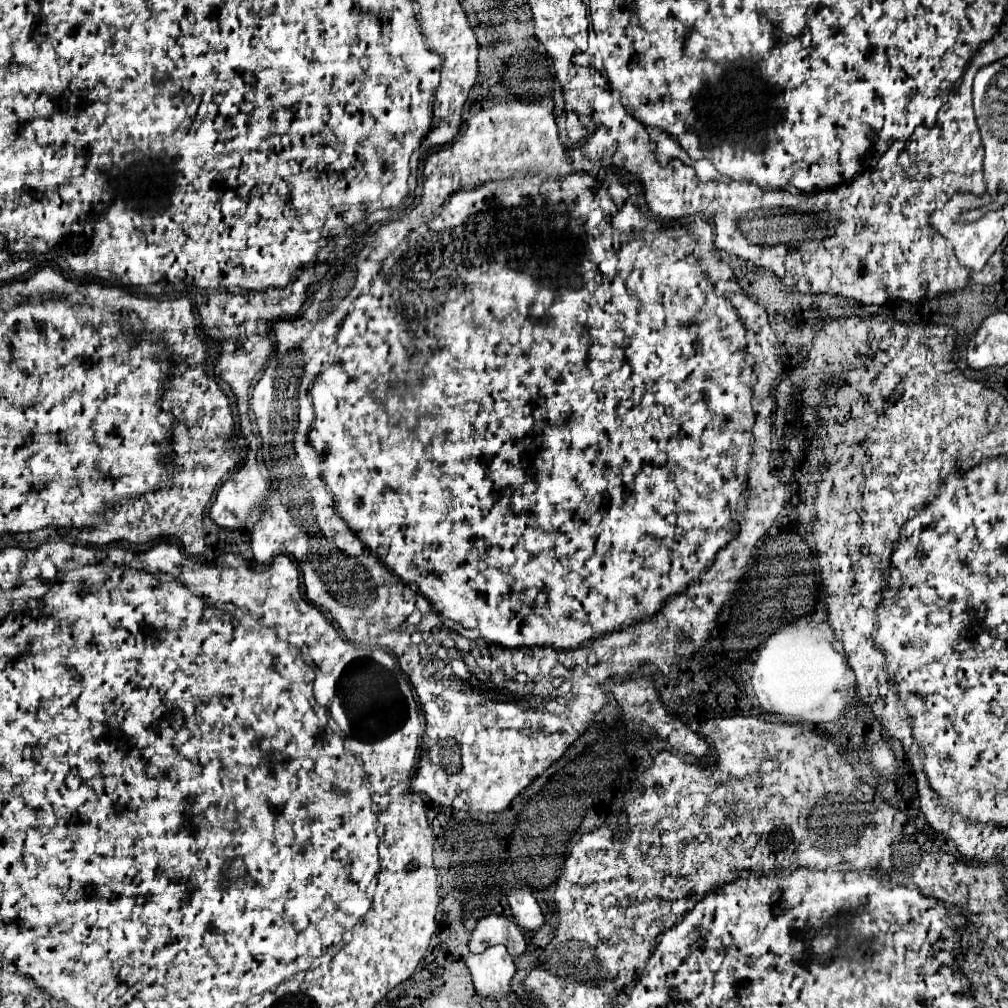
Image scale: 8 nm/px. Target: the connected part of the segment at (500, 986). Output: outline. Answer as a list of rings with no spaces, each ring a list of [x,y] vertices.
[[[490,946],[482,954],[470,954],[466,966],[472,972],[476,994],[496,1002],[506,1000],[508,1004],[522,1004],[522,1000],[512,994],[512,976],[516,972],[514,960],[508,958],[504,946]]]

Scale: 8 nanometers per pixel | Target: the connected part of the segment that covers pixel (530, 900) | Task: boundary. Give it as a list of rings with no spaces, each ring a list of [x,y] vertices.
[[[510,890],[508,892],[508,902],[510,902],[510,908],[512,908],[512,916],[514,916],[514,922],[528,930],[528,932],[536,932],[538,928],[544,926],[544,914],[542,914],[542,908],[540,904],[536,902],[536,898],[526,892],[526,890]]]

